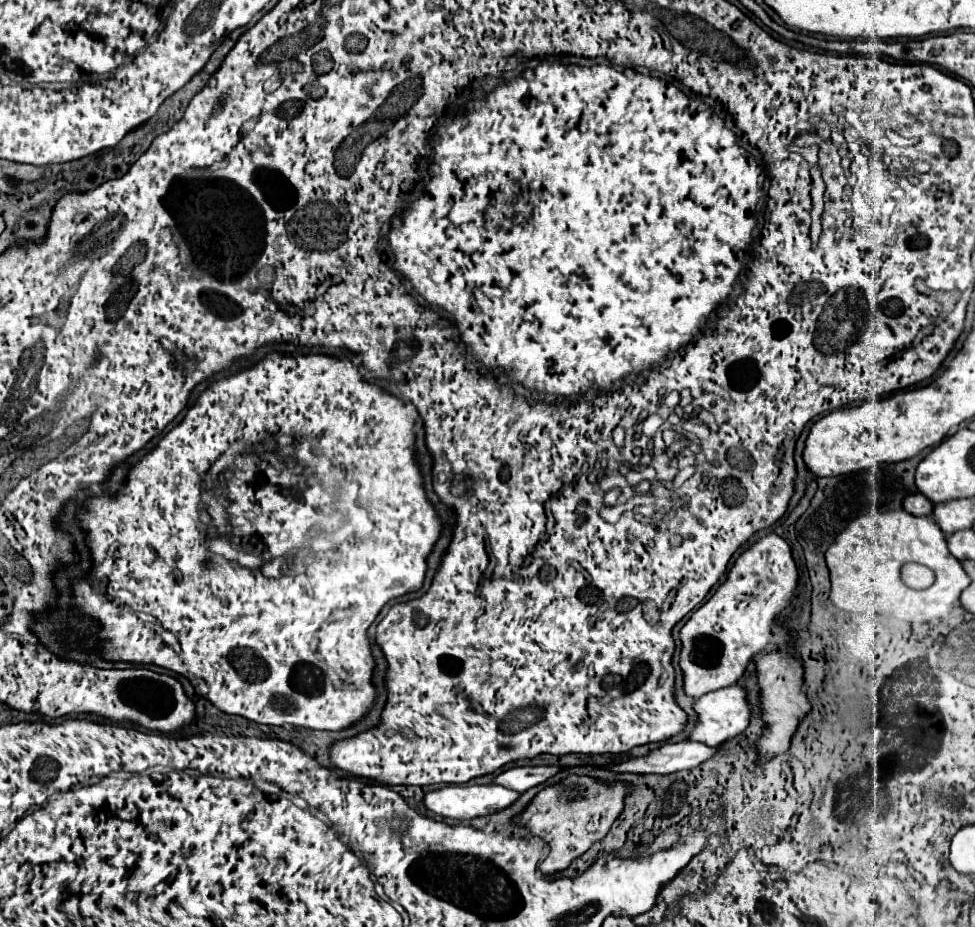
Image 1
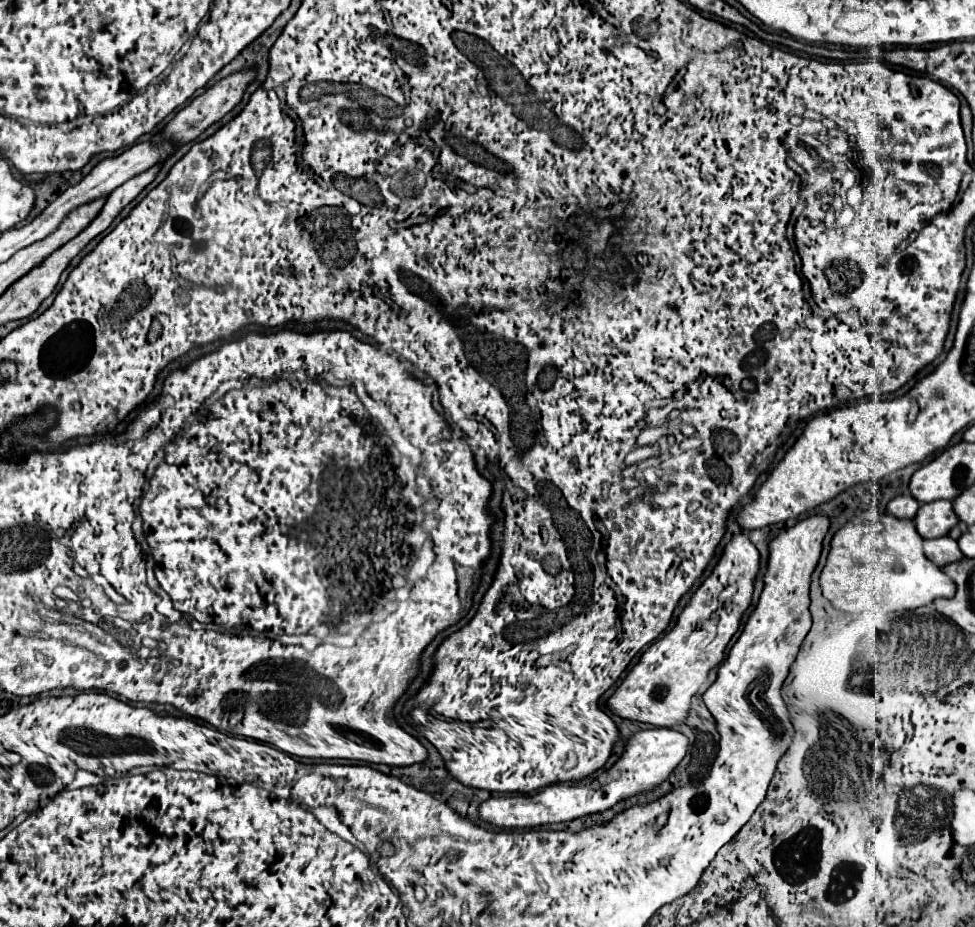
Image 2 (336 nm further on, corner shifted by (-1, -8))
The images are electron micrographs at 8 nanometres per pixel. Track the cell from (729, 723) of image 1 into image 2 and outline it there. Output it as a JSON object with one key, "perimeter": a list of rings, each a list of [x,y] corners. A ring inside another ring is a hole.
{"perimeter":[[[645,729],[631,735],[623,747],[621,757],[615,761],[613,767],[603,771],[593,783],[589,785],[565,785],[553,783],[545,789],[537,791],[535,795],[513,795],[513,797],[499,797],[489,799],[479,807],[481,819],[505,827],[505,829],[527,829],[547,823],[561,823],[571,821],[589,813],[599,813],[613,807],[617,801],[631,797],[641,791],[649,791],[663,783],[669,773],[681,763],[687,753],[685,737],[673,729]]]}

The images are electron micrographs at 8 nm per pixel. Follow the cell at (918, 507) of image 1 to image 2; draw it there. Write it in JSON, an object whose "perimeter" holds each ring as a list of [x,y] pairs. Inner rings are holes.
{"perimeter":[[[899,495],[887,503],[887,513],[899,519],[913,519],[919,509],[919,503],[911,495]]]}

